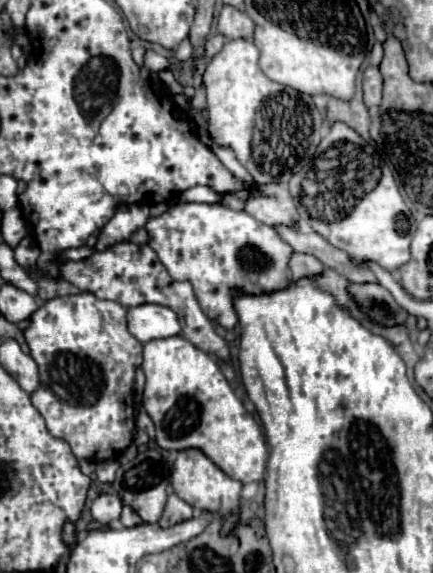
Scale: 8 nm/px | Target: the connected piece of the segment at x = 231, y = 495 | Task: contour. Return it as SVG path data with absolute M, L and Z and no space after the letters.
M184 449L178 451L174 467L172 467L172 475L170 475L170 485L174 489L174 493L184 499L186 503L190 503L196 509L208 509L214 513L224 513L226 519L226 527L224 531L230 531L236 523L236 515L238 515L238 499L240 499L240 489L242 483L228 477L220 467L216 467L200 449Z

